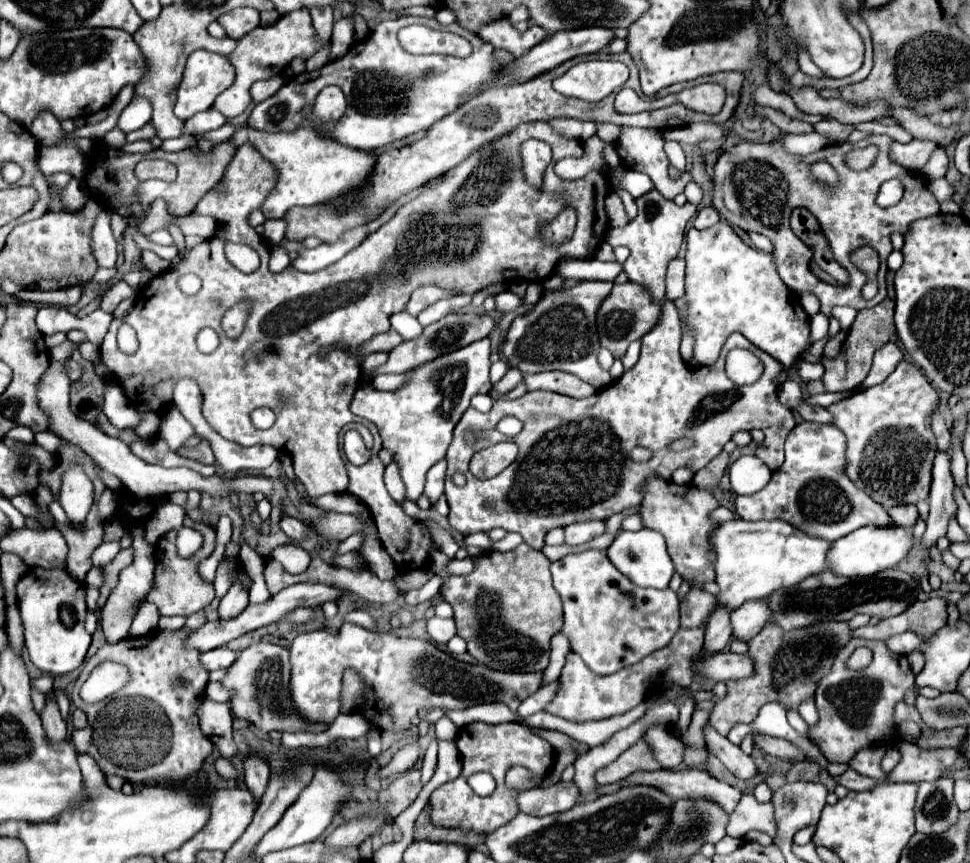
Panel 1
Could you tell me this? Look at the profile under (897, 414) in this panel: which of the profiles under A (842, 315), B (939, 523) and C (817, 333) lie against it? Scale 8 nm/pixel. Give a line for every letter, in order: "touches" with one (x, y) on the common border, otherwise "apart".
A: apart
B: touches (931, 475)
C: apart

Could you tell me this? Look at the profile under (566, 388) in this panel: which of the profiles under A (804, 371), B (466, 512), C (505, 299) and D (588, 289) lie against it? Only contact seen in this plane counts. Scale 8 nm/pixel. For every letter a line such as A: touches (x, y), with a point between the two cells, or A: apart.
A: apart
B: touches (562, 393)
C: apart
D: touches (564, 371)

